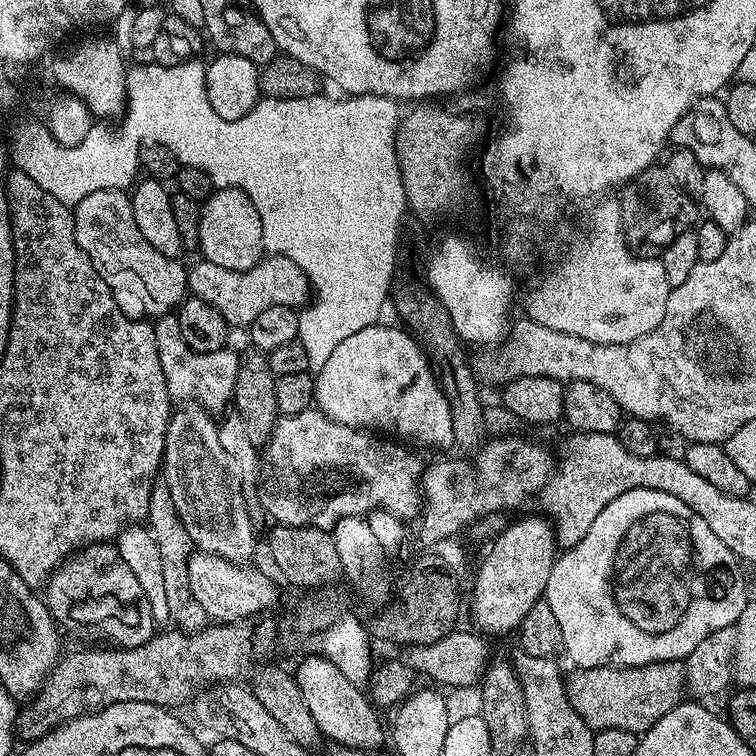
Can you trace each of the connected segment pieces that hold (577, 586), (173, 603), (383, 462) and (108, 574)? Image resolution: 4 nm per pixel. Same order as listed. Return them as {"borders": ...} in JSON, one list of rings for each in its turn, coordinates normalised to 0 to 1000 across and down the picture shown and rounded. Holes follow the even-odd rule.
{"borders":[[[[845,646],[823,653],[823,659],[812,659],[812,664],[807,664],[807,669],[802,669],[802,675],[786,685],[780,701],[775,701],[775,712],[770,712],[765,722],[745,726],[737,734],[718,792],[725,795],[728,807],[733,807],[733,819],[743,833],[745,866],[751,866],[762,884],[832,884],[872,873],[905,873],[918,860],[918,854],[934,844],[934,839],[970,829],[992,792],[989,778],[984,774],[983,754],[980,742],[974,739],[966,722],[960,722],[960,717],[955,717],[955,712],[950,712],[950,706],[944,706],[944,701],[939,701],[939,696],[934,696],[934,690],[923,685],[913,669],[907,669],[907,664],[897,664],[897,659],[870,648]]],[[[209,638],[198,653],[198,675],[193,689],[196,705],[209,717],[209,733],[214,733],[214,761],[220,779],[220,798],[225,800],[225,821],[237,835],[250,839],[265,836],[274,831],[278,821],[272,807],[262,802],[262,791],[251,786],[251,767],[249,765],[249,739],[254,737],[257,721],[251,706],[235,685],[230,675],[230,664],[222,652],[222,644]]],[[[411,537],[397,548],[366,554],[354,586],[347,594],[349,626],[344,630],[344,667],[365,687],[366,694],[390,698],[438,701],[458,683],[481,683],[499,672],[540,685],[553,672],[553,642],[558,628],[558,612],[549,601],[533,586],[515,585],[491,570],[458,563]]],[[[152,718],[122,720],[97,731],[70,757],[61,774],[61,798],[75,827],[127,825],[122,836],[138,841],[136,851],[156,857],[188,854],[204,840],[204,821],[198,796],[188,786],[188,774],[172,749],[161,743],[161,733]],[[155,820],[159,825],[138,825]]]]}

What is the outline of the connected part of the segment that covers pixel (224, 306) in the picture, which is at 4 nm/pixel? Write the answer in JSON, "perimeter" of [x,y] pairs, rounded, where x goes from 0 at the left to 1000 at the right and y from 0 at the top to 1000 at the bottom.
{"perimeter":[[[356,337],[324,360],[298,357],[269,341],[261,344],[259,351],[249,354],[249,386],[288,410],[288,415],[294,415],[304,431],[331,430],[336,421],[341,421],[341,415],[347,415],[347,410],[357,410],[357,405],[396,409],[410,396],[407,369],[381,341]]]}

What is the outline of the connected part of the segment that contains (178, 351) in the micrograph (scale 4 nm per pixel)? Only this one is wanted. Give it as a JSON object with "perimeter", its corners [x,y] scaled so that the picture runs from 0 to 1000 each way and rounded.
{"perimeter":[[[226,413],[202,425],[204,444],[209,459],[209,476],[218,496],[221,519],[229,530],[258,532],[279,545],[288,545],[307,529],[310,505],[313,503],[316,470],[304,460],[280,466],[258,466],[246,458],[238,444],[235,415]]]}

